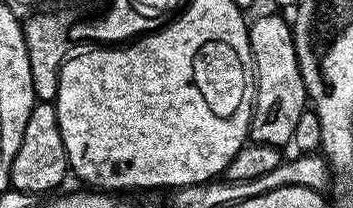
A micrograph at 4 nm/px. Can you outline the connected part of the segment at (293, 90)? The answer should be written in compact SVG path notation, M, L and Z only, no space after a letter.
M258 16L249 21L250 29L250 59L254 62L254 113L250 119L249 139L256 144L271 144L277 148L290 144L296 122L300 114L308 110L308 97L304 78L300 74L300 66L296 58L294 45L294 30L289 19L282 16Z

